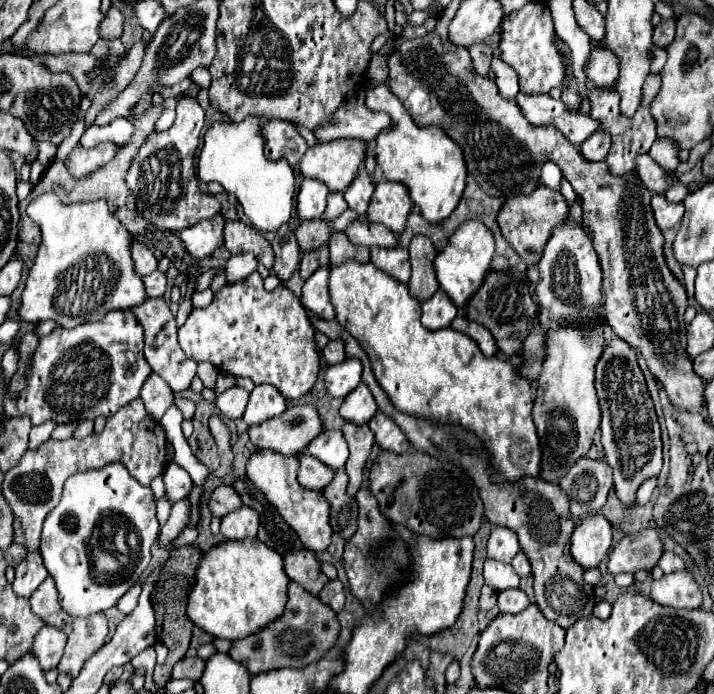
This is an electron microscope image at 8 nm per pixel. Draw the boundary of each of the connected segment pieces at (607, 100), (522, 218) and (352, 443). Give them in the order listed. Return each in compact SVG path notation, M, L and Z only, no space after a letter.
M648 73L646 81L644 81L644 89L642 89L642 101L640 101L636 115L624 117L624 115L620 115L620 95L618 95L616 87L610 87L604 91L598 85L594 85L590 79L586 79L590 117L600 123L600 127L598 127L600 131L610 133L610 137L612 137L612 147L606 155L606 165L608 165L608 171L615 176L622 177L626 173L630 173L634 169L634 157L650 151L652 143L656 141L656 121L650 115L650 101L652 101L652 95L656 95L656 91L660 91L660 75Z
M540 185L532 195L518 195L508 199L498 215L498 223L500 223L502 235L508 237L508 243L514 247L514 251L524 259L528 267L532 267L540 261L542 251L552 235L552 229L568 221L568 213L570 213L570 207L564 195L560 191L552 191Z
M344 423L342 435L344 435L344 439L348 443L348 449L350 449L350 457L344 465L344 469L350 477L348 495L354 497L356 491L360 489L360 483L362 483L362 469L364 469L364 463L370 455L370 449L372 449L372 443L374 443L374 433L370 431L368 425Z

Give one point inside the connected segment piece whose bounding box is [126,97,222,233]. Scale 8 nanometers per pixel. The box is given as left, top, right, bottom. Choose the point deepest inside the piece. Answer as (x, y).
(162, 178)

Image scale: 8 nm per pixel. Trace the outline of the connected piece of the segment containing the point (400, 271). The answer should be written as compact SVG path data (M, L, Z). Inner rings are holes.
M372 247L370 249L370 261L388 273L390 277L398 279L400 283L408 283L410 279L410 261L408 251L396 247Z

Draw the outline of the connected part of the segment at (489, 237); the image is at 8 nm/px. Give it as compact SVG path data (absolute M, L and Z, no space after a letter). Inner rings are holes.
M466 219L448 239L448 245L436 255L434 271L436 271L438 285L448 293L448 297L456 303L456 307L462 309L468 295L472 295L472 291L480 287L484 275L490 271L492 255L494 255L494 235L488 227L484 227L482 221L476 219Z

